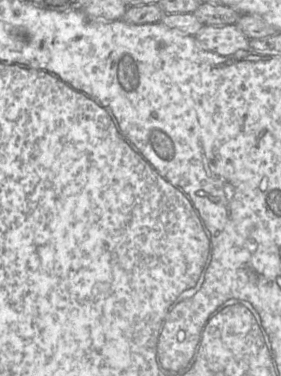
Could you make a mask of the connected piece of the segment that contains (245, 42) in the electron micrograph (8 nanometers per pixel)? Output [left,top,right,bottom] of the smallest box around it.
[193,24,252,55]

